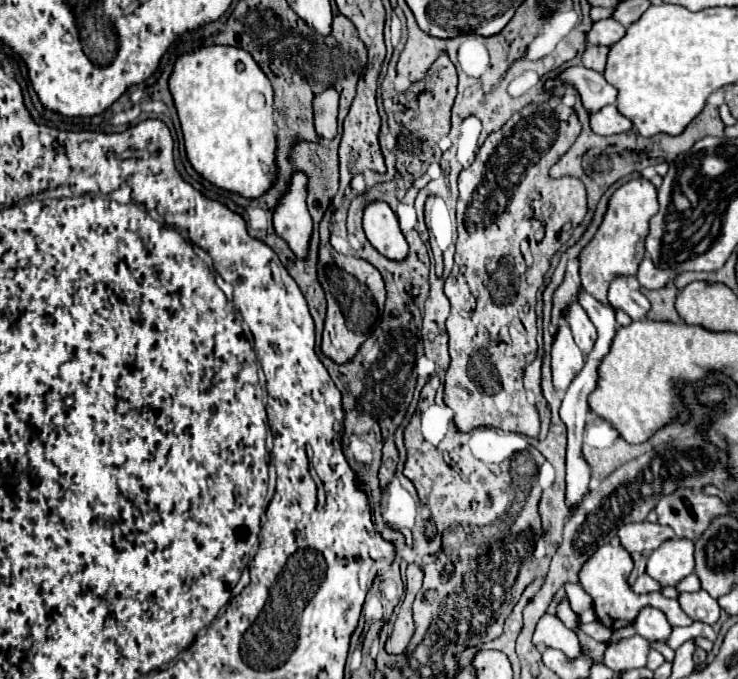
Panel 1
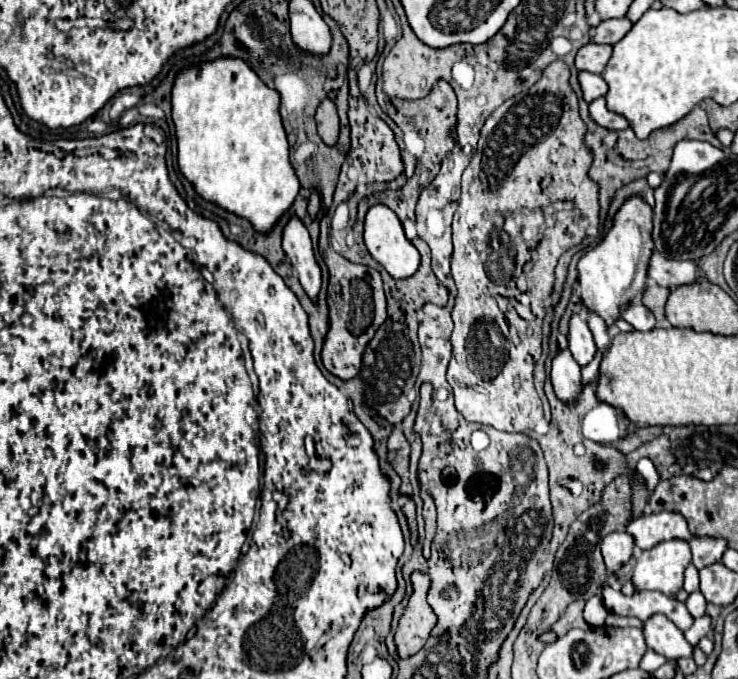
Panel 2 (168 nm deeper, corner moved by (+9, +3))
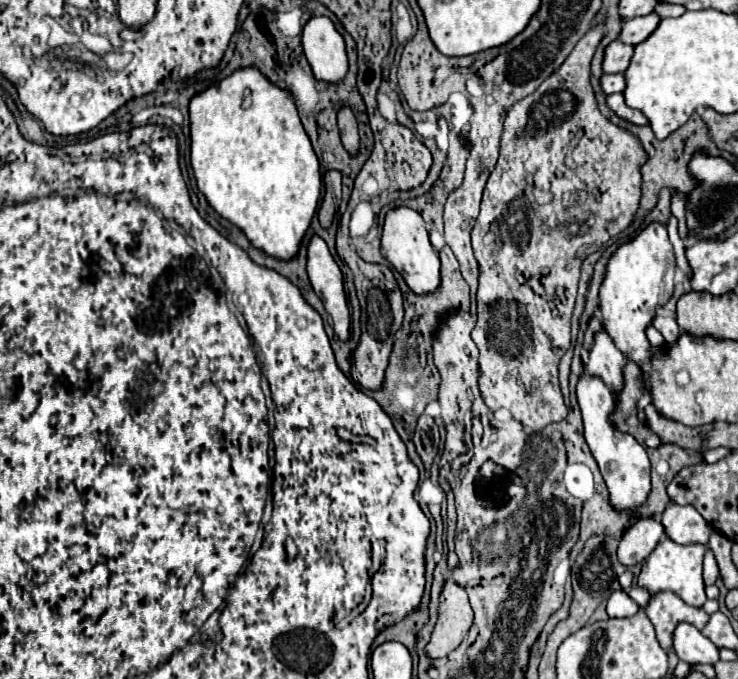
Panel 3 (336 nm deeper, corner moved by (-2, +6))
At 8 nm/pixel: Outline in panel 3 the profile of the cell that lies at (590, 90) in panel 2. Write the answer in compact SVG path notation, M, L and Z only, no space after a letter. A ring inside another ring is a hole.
M618 73L618 75L602 75L600 83L602 83L604 93L608 93L608 95L610 95L610 93L622 93L624 87L626 87L622 73Z

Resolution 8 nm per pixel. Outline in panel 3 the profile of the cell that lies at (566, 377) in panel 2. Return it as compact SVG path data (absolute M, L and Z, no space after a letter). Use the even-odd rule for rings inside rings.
M582 375L578 381L578 387L576 387L576 395L578 395L578 403L582 409L582 417L584 417L584 435L586 435L586 441L590 445L594 459L598 461L602 477L608 485L610 503L616 511L620 511L620 513L626 511L626 513L634 515L646 503L650 489L652 489L652 485L650 485L652 465L648 459L646 445L638 443L636 437L632 437L630 433L618 431L610 423L610 415L616 409L616 397L604 385L602 379Z

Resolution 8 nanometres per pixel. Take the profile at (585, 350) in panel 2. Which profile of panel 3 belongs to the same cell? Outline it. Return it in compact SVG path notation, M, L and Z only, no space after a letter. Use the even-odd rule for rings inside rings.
M606 331L596 333L594 347L586 363L586 373L590 377L600 377L614 393L620 393L624 387L624 377L622 377L624 363L626 363L624 355L616 349L608 333Z

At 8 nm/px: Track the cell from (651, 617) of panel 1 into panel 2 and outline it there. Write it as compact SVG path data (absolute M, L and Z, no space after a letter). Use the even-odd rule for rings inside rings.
M653 614L643 622L645 644L667 660L677 660L681 656L691 656L693 648L685 640L683 632L663 614Z

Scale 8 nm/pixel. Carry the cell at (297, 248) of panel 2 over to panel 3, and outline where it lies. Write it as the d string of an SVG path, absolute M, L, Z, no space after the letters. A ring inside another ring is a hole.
M312 237L308 245L308 277L316 295L322 299L326 311L334 321L334 333L340 341L348 341L352 307L344 291L344 277L324 239L320 237Z

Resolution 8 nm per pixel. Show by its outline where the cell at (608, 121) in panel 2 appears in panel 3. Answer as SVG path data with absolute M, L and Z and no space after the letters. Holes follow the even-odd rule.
M614 93L614 95L608 95L606 99L608 107L622 119L630 121L630 123L636 123L636 125L648 125L648 117L642 113L642 111L636 111L632 107L628 107L624 103L624 95L622 93Z

